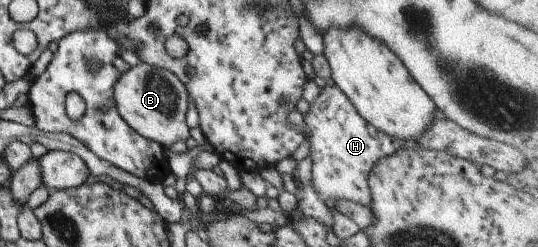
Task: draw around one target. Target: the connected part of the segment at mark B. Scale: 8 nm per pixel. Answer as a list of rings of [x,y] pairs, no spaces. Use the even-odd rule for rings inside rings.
[[[145,62],[120,74],[113,90],[118,116],[141,137],[168,150],[175,142],[184,142],[190,129],[185,123],[186,91],[178,79],[165,68],[154,68]]]

